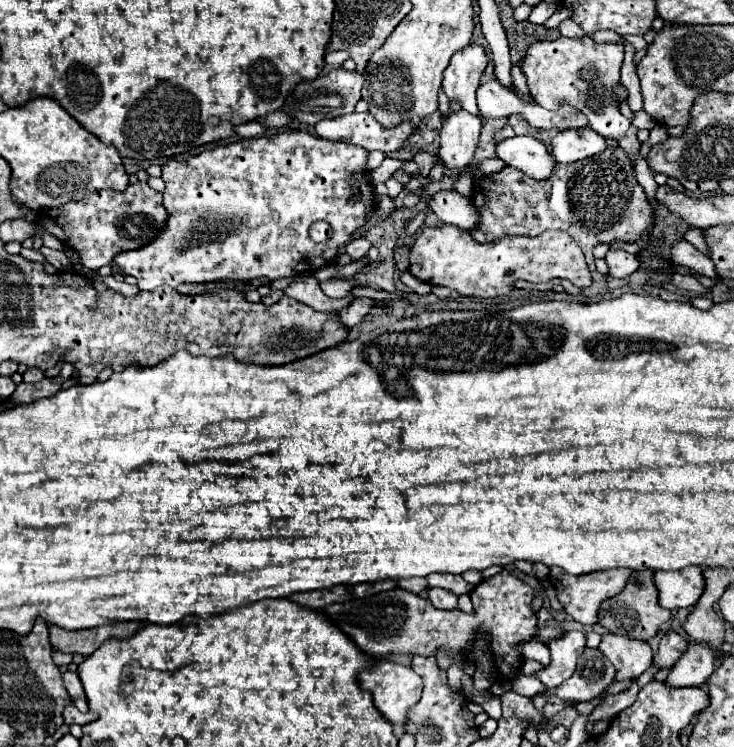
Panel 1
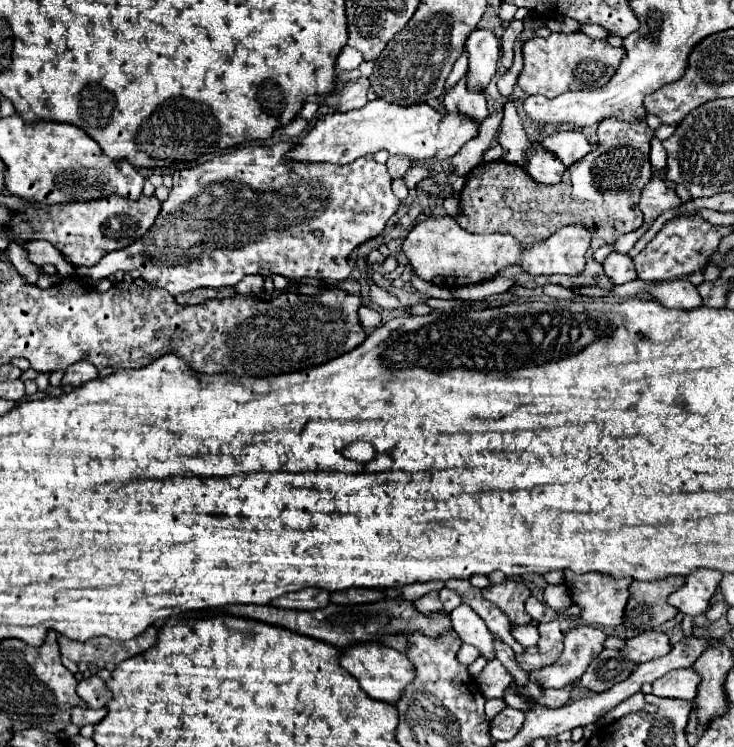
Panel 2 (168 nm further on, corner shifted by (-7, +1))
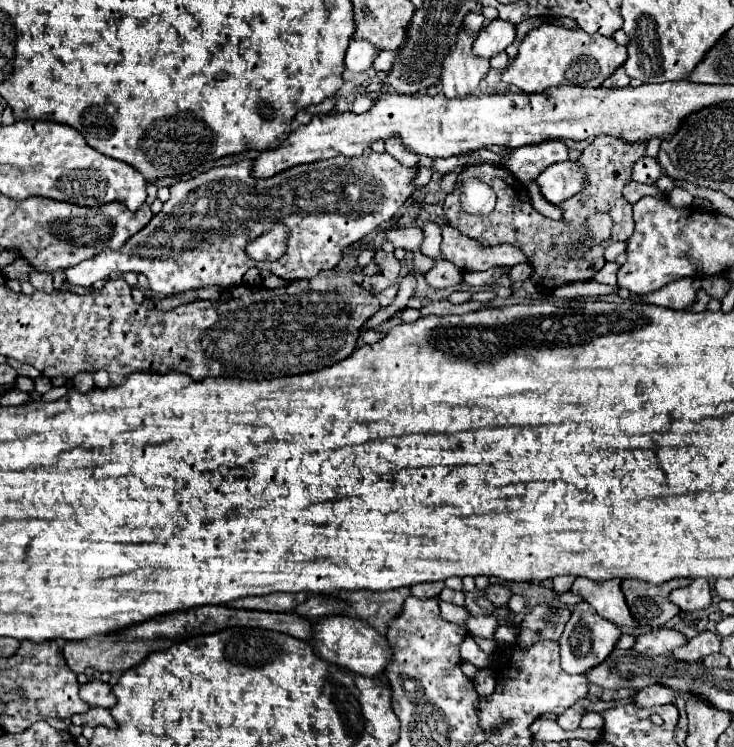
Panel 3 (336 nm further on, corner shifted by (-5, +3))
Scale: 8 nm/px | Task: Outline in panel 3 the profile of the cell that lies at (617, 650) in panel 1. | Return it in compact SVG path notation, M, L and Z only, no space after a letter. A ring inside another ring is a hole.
M660 627L656 631L640 635L634 645L634 651L644 653L644 655L668 655L686 643L688 643L688 639L682 633L678 633L674 629Z

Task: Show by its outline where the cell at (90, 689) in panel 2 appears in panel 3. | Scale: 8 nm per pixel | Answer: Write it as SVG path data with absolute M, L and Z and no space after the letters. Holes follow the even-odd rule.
M92 681L80 687L80 697L82 701L86 701L90 707L104 707L104 709L112 709L116 705L116 697L110 689L108 683L102 681Z

